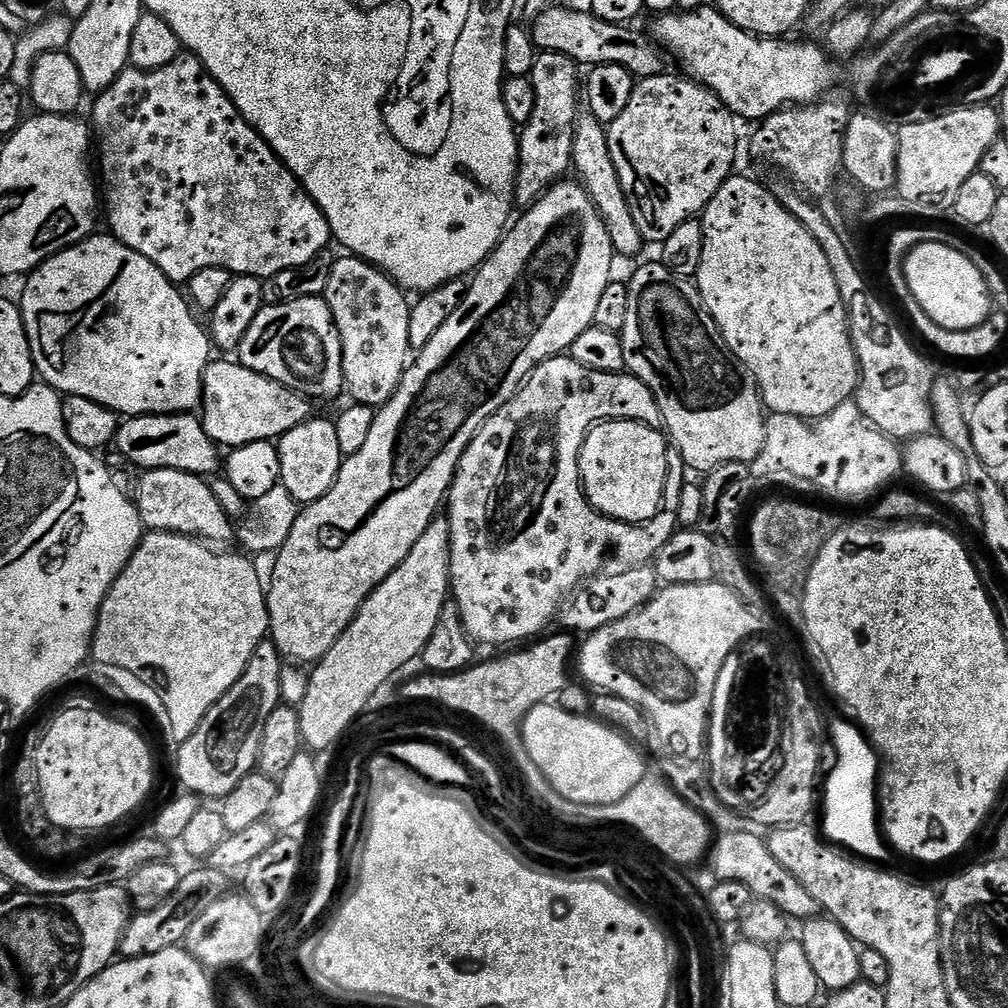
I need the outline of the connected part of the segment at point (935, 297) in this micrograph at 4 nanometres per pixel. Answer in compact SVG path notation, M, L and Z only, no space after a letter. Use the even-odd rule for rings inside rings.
M923 244L913 248L904 259L904 273L918 306L922 306L922 310L926 310L926 314L946 330L970 330L982 326L994 310L982 270L978 270L966 254L950 250L950 246Z

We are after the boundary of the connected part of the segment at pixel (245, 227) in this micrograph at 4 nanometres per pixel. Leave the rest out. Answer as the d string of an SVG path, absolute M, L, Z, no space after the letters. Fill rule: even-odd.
M181 54L174 62L166 62L158 70L142 70L127 67L106 91L95 97L96 105L92 108L90 128L94 133L95 151L100 151L100 176L102 181L102 204L108 207L108 224L111 235L120 240L130 250L138 250L142 258L150 258L162 274L177 286L187 285L198 270L221 268L231 272L233 277L253 276L268 282L282 270L291 270L294 266L303 266L310 262L318 253L325 251L333 243L334 237L330 230L330 222L326 222L326 214L310 198L310 194L300 185L300 179L276 157L276 151L246 122L234 102L222 90L216 79L204 69L204 64L195 54Z

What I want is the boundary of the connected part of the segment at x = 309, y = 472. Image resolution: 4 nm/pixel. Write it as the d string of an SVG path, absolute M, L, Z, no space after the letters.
M310 418L305 424L294 426L278 441L281 458L281 476L279 483L295 498L297 504L307 506L322 498L334 486L340 473L342 457L338 446L338 430L329 420Z

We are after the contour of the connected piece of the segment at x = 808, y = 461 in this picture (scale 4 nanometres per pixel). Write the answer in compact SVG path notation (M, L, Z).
M850 399L815 422L794 414L771 413L766 420L764 445L750 467L753 481L767 476L789 476L836 500L871 501L895 481L892 479L896 475L904 472L904 454L901 445L878 430L878 426L862 414L855 399Z

